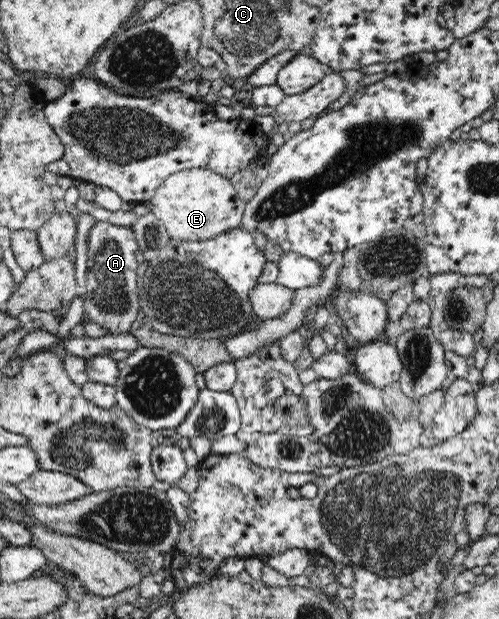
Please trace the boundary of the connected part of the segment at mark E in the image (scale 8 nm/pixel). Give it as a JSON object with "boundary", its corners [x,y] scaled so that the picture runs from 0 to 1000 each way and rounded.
{"boundary":[[[371,273],[341,281],[301,325],[303,342],[333,368],[339,384],[417,388],[479,367],[491,339],[459,291],[419,273]]]}

